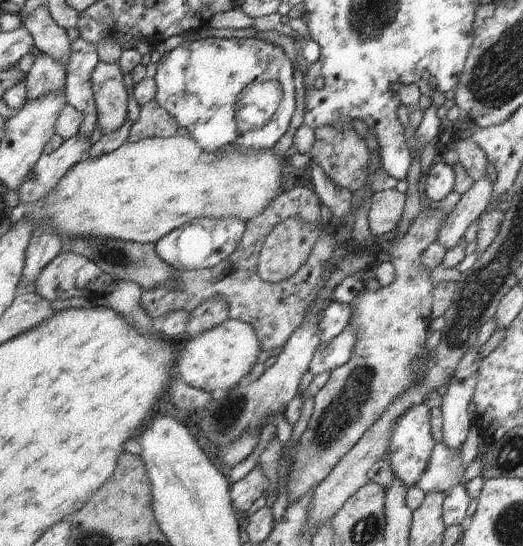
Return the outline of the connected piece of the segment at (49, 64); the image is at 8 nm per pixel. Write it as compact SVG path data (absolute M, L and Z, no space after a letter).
M40 53L35 57L28 74L25 77L27 100L25 104L33 104L33 100L39 100L45 94L51 92L64 92L66 83L66 66L61 62Z

